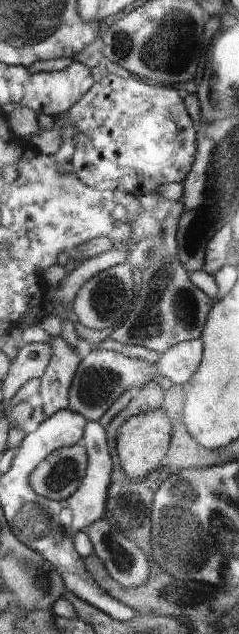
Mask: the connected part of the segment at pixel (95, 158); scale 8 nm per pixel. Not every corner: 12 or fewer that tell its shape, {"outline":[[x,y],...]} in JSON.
{"outline":[[107,74],[61,117],[99,191],[182,183],[197,131],[175,89]]}

